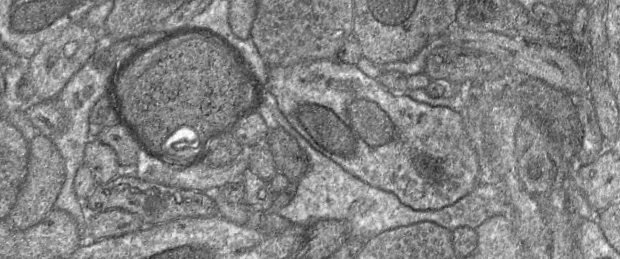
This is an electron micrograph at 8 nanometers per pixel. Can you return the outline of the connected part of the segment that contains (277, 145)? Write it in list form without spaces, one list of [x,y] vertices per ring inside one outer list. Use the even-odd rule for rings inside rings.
[[[283,129],[269,130],[265,146],[272,154],[278,171],[285,175],[288,182],[297,183],[307,172],[309,162],[305,152]]]

